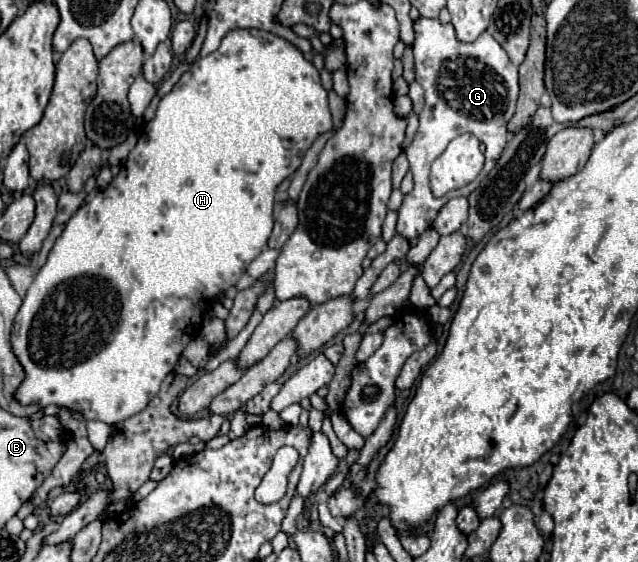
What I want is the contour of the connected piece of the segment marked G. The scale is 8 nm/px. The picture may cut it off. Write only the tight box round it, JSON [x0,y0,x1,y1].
[396,17,518,239]

